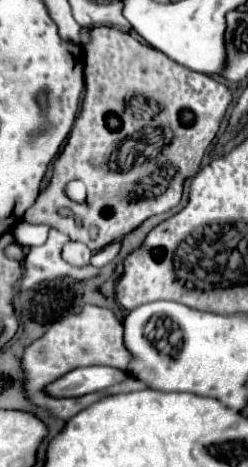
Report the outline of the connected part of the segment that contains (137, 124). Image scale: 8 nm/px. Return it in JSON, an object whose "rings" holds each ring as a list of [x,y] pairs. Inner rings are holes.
{"rings":[[[98,26],[92,28],[90,34],[92,42],[84,46],[86,94],[82,100],[80,114],[72,126],[70,132],[72,136],[68,138],[68,144],[54,162],[54,176],[50,180],[50,186],[44,192],[40,192],[36,202],[26,210],[24,220],[32,224],[48,224],[60,230],[62,234],[66,234],[70,240],[78,240],[96,252],[116,240],[122,240],[126,234],[138,228],[146,218],[166,212],[180,202],[184,180],[198,172],[204,150],[216,136],[224,112],[232,104],[232,92],[212,76],[186,70],[186,66],[178,66],[178,62],[166,58],[166,54],[162,54],[160,50],[154,50],[148,44],[138,42],[132,34],[122,32],[114,26]],[[182,110],[190,110],[194,114],[192,124],[182,122],[180,118]],[[108,114],[116,114],[122,120],[122,126],[118,130],[110,130],[106,126]],[[162,166],[170,166],[172,176],[166,174],[166,168]],[[70,180],[82,180],[86,184],[88,196],[84,204],[68,200],[66,184]],[[104,210],[110,210],[110,214],[106,216]]]}

